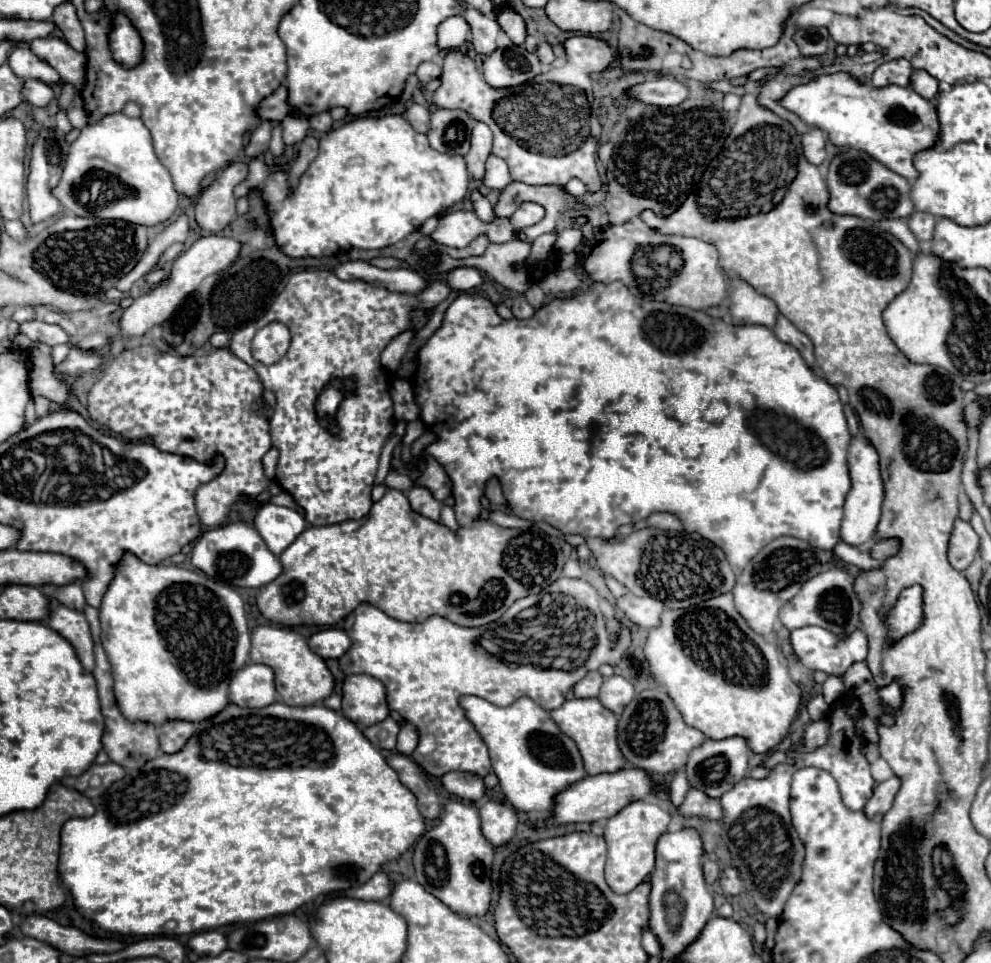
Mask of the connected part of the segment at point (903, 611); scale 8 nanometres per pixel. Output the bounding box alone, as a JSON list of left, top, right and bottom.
[887,586,923,640]

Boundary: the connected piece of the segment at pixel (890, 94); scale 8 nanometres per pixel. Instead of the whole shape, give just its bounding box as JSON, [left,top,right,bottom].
[781,72,939,180]

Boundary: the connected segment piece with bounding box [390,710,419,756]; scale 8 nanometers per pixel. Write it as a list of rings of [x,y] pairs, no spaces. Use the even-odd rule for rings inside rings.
[[[391,710],[390,717],[395,718],[401,724],[401,732],[399,732],[399,738],[397,738],[397,752],[407,754],[407,756],[413,754],[413,750],[419,744],[419,728],[415,724],[411,724],[409,720],[405,720],[396,711]]]

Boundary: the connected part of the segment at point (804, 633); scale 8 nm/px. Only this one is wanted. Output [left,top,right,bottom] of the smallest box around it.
[789,626,867,674]

